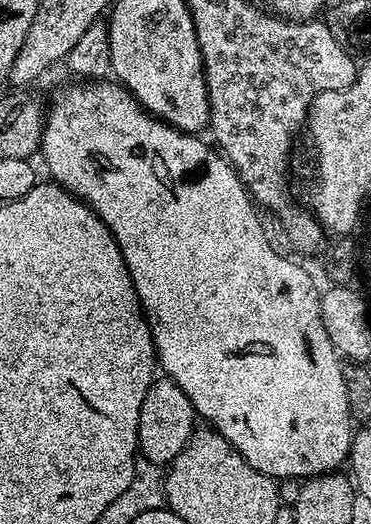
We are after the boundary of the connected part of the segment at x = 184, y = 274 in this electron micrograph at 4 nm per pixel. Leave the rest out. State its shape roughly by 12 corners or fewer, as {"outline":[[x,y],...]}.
{"outline":[[111,81],[47,178],[112,230],[156,362],[254,469],[354,434],[316,283],[215,146]]}

